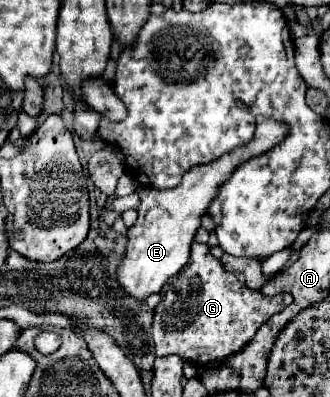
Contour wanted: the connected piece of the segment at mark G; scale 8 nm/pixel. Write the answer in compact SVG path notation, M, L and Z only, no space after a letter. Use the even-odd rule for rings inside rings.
M193 241L189 263L169 279L161 291L161 305L155 309L153 341L157 357L179 355L197 367L207 367L241 351L255 331L275 313L291 303L291 295L265 297L259 291L243 287L219 259L209 253L209 247Z

